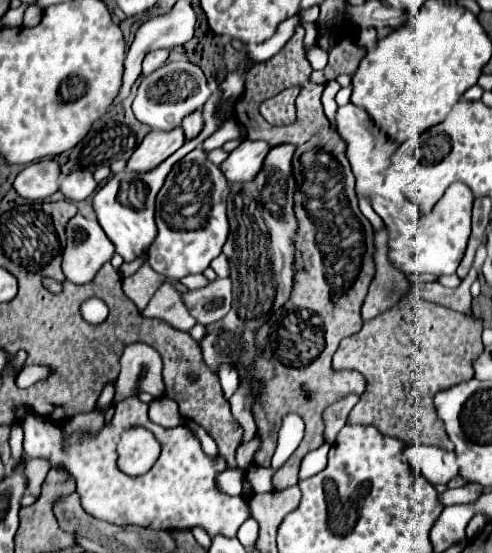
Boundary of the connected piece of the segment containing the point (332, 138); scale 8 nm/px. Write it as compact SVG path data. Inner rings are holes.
M298 25L290 41L268 63L260 63L246 73L246 91L242 95L248 117L248 139L264 139L270 145L296 145L292 167L298 181L294 191L294 215L298 219L298 231L294 237L296 277L292 295L276 313L270 315L272 319L256 329L254 343L258 353L252 367L238 365L240 381L248 383L250 379L254 379L262 385L260 399L256 399L252 405L252 415L258 427L256 435L260 439L260 449L254 457L264 457L264 461L272 459L272 453L276 449L276 431L286 413L298 413L306 423L306 433L300 447L274 473L274 489L278 491L298 483L302 457L324 443L324 405L330 405L330 401L336 401L340 395L360 395L364 391L366 381L360 379L356 371L332 373L330 363L332 353L338 349L338 343L346 335L352 335L362 327L360 305L364 301L364 293L368 293L368 285L374 273L374 229L358 209L354 175L346 159L346 143L324 115L320 103L324 87L312 85L308 81L312 67L304 57L302 43L304 27ZM290 85L302 85L302 91L296 99L298 119L288 127L272 127L260 117L258 107L260 103L264 103L264 99L276 97ZM248 371L252 373L252 377L248 377Z

